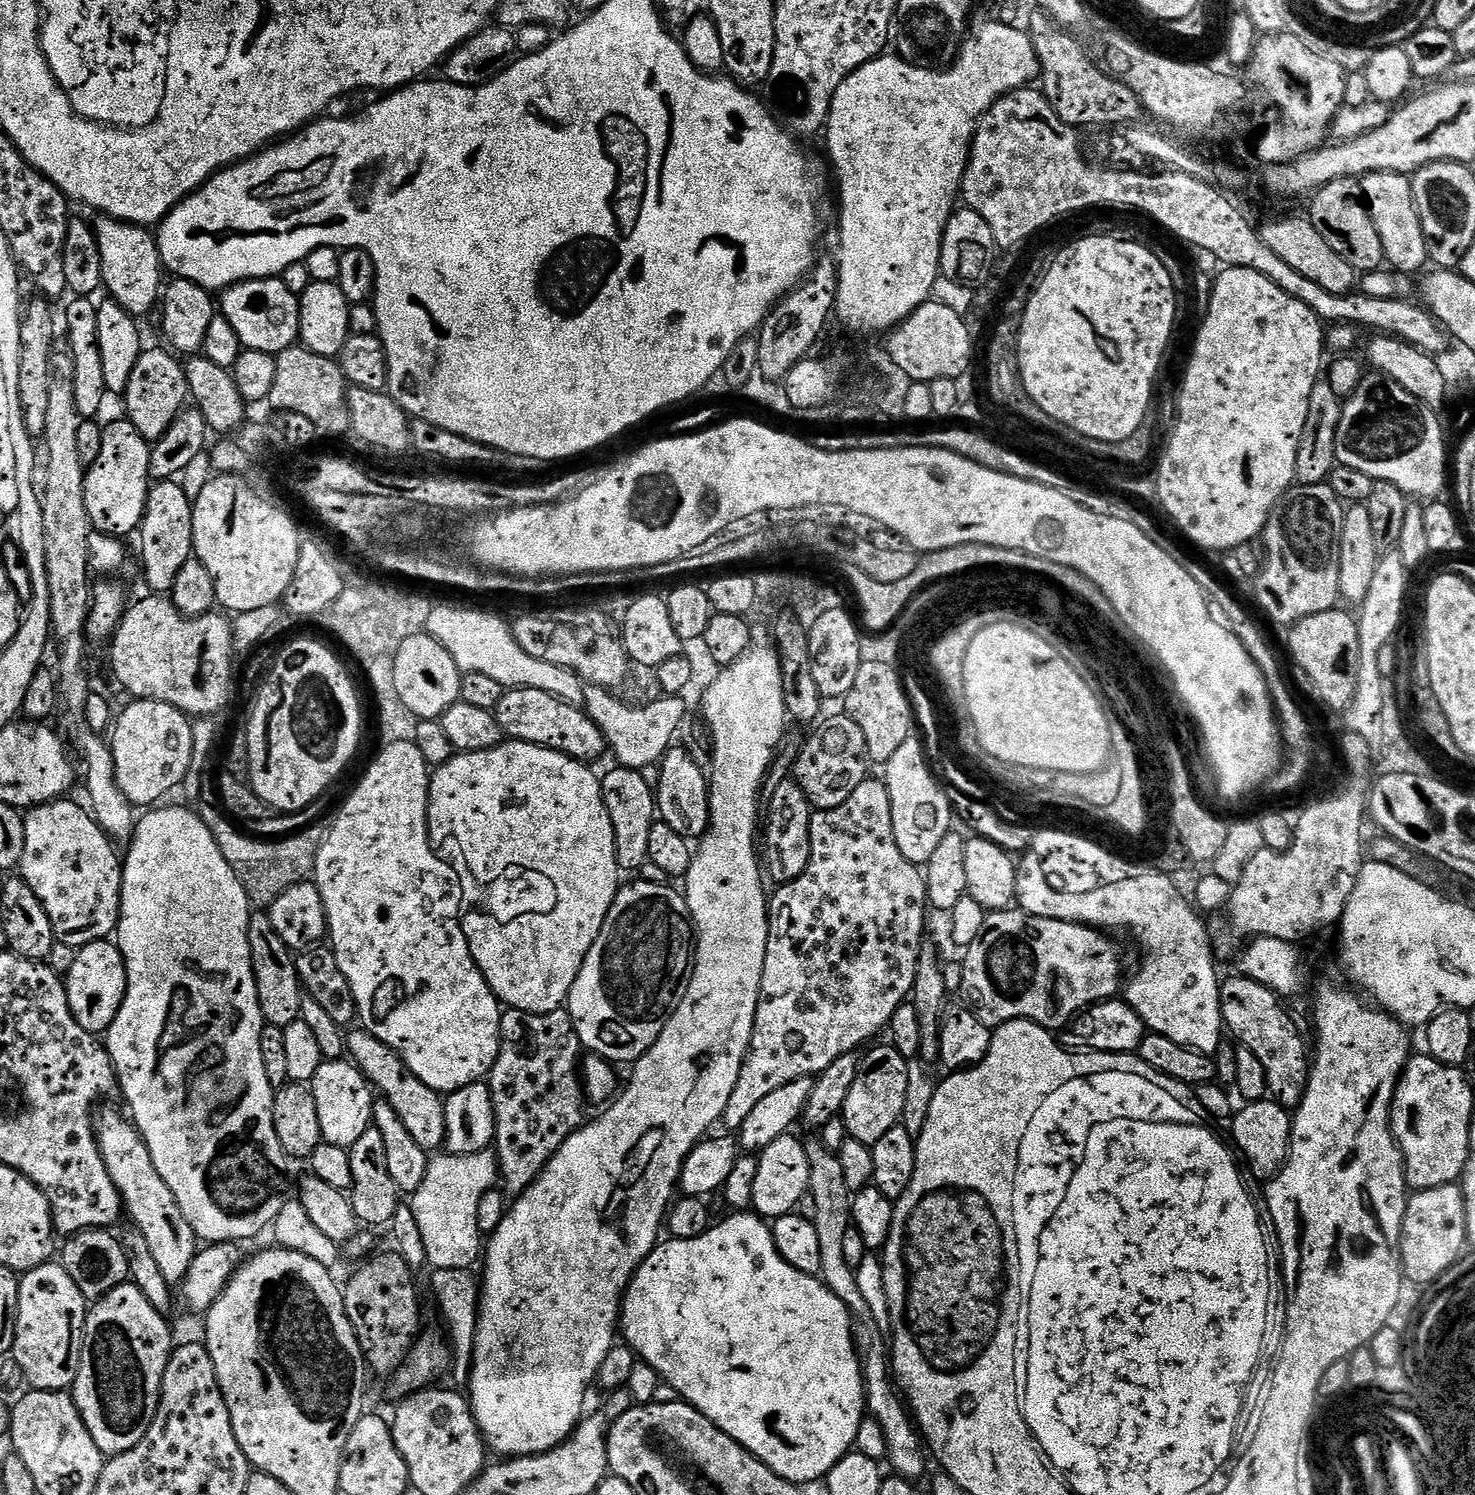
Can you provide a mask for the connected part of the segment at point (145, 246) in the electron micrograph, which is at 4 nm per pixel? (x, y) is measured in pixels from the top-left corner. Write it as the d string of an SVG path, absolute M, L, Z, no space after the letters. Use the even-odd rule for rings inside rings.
M99 217L94 227L102 254L103 285L116 303L137 318L142 318L156 304L162 294L160 280L164 275L160 262L160 250L155 235L143 225L128 224L112 217Z

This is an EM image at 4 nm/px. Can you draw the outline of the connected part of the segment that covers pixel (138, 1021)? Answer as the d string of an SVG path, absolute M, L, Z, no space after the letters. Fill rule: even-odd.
M156 806L145 816L136 821L136 831L132 833L132 841L126 845L122 856L124 877L122 878L122 894L120 895L120 921L116 923L114 943L120 949L126 966L126 994L114 1022L106 1033L106 1047L112 1064L116 1068L116 1079L119 1091L124 1091L124 1100L128 1103L127 1111L140 1136L150 1150L150 1158L154 1158L154 1167L162 1174L162 1182L170 1186L170 1194L178 1198L178 1206L182 1206L182 1214L186 1214L186 1222L194 1226L197 1241L208 1244L231 1244L252 1240L260 1231L271 1229L272 1224L282 1214L282 1206L290 1199L288 1192L288 1167L290 1161L282 1150L282 1142L278 1142L278 1134L274 1130L274 1098L276 1093L270 1086L270 1078L266 1078L266 1065L262 1063L262 1030L264 1015L258 1002L258 990L254 982L254 970L250 958L250 942L248 941L248 918L250 901L238 874L226 862L214 834L202 822L199 811L188 808L164 808Z

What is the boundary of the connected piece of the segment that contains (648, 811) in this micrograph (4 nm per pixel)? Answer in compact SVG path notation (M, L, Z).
M613 767L608 773L600 776L600 789L606 802L606 810L610 814L610 822L614 822L614 854L618 858L618 866L621 873L636 874L648 863L650 830L658 820L656 793L646 784L640 770Z

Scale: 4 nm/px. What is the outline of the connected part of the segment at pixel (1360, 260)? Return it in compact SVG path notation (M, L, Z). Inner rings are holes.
M1357 177L1334 178L1334 182L1326 182L1326 186L1317 188L1311 200L1312 205L1306 211L1307 219L1312 221L1314 230L1326 238L1326 243L1330 245L1330 250L1334 250L1334 254L1342 254L1342 258L1350 262L1357 274L1385 267L1382 238L1378 238L1378 230L1374 230L1374 218L1364 202L1364 191Z

